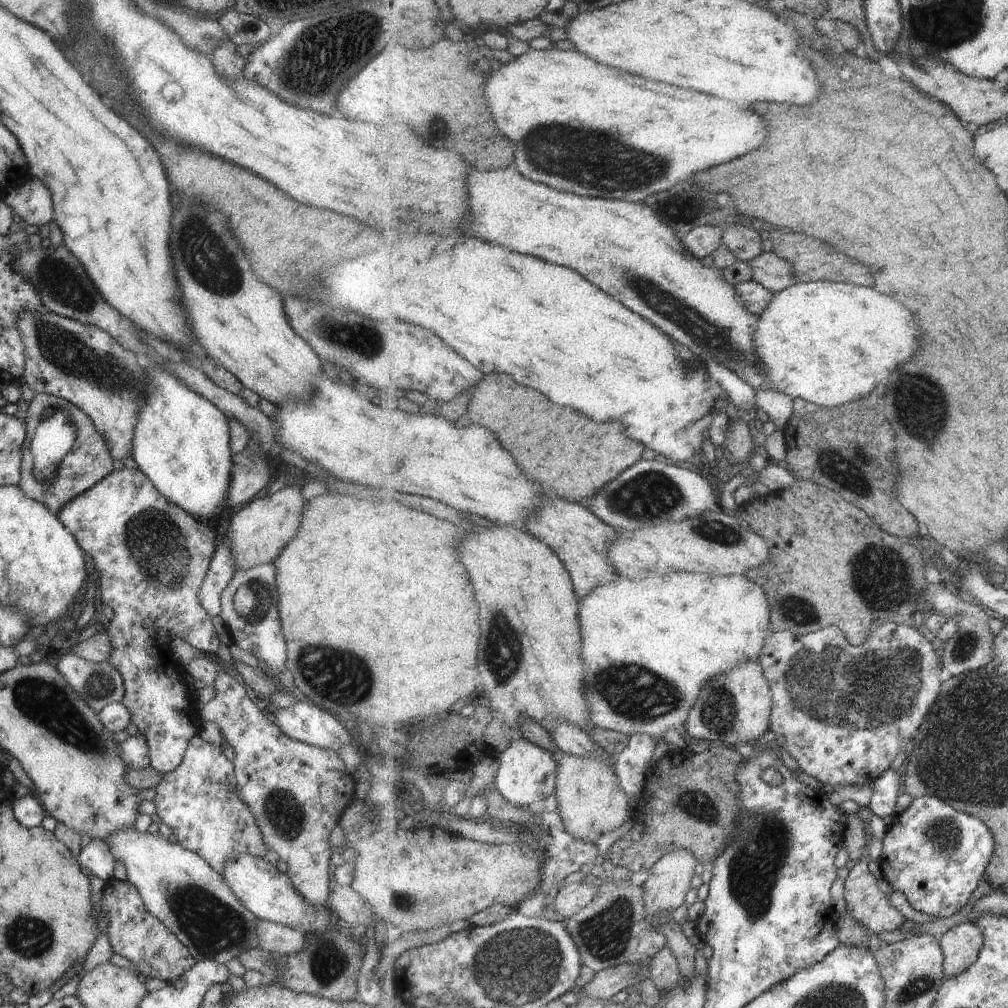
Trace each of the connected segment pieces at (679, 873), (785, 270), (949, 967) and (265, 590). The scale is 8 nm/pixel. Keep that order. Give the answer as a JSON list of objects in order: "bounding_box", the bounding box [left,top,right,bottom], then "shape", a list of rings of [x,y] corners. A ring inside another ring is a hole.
[{"bounding_box":[643,849,701,922],"shape":[[[676,849],[648,868],[648,878],[643,883],[647,920],[651,922],[651,920],[658,917],[662,921],[670,915],[672,910],[681,908],[685,904],[687,892],[691,890],[691,880],[700,869],[701,867],[695,855],[687,849]]]},{"bounding_box":[750,251,799,294],"shape":[[[771,251],[763,252],[750,263],[754,280],[775,294],[799,283],[795,278],[794,264]]]},{"bounding_box":[939,920,985,978],"shape":[[[971,920],[951,927],[940,938],[939,944],[946,958],[945,978],[960,975],[977,962],[984,938],[985,933]]]},{"bounding_box":[220,561,286,679],"shape":[[[272,561],[233,573],[227,586],[220,592],[220,611],[231,643],[250,652],[258,662],[267,663],[271,671],[267,675],[277,679],[276,674],[286,668],[285,641],[278,615],[278,592],[275,584],[275,565]]]}]

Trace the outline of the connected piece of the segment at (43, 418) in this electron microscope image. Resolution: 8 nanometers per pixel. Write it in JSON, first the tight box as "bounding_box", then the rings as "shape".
{"bounding_box":[17,393,114,514],"shape":[[[35,393],[28,402],[23,421],[26,433],[20,448],[20,479],[17,485],[27,498],[39,501],[39,504],[44,504],[52,513],[56,514],[74,496],[114,470],[114,459],[109,454],[105,439],[97,432],[92,420],[69,401],[53,395]]]}

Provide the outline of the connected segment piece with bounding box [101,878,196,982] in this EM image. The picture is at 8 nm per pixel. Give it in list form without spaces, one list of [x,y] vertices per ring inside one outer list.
[[[111,879],[106,882],[101,896],[101,914],[109,919],[107,934],[113,953],[130,960],[142,979],[161,979],[169,982],[189,970],[195,959],[187,948],[162,922],[147,912],[137,889],[129,882]]]

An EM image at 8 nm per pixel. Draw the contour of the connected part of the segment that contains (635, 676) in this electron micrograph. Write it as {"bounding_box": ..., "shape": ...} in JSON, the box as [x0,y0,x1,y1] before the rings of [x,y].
{"bounding_box":[580,572,773,738],"shape":[[[672,572],[665,576],[646,578],[634,581],[625,577],[616,577],[609,584],[598,586],[585,599],[580,600],[580,625],[583,628],[583,658],[585,658],[585,672],[587,672],[587,700],[591,708],[592,722],[595,729],[605,728],[618,731],[627,737],[637,733],[645,733],[661,738],[667,730],[676,728],[682,730],[686,720],[690,718],[690,712],[703,692],[703,686],[710,683],[716,676],[727,674],[741,663],[747,661],[760,662],[766,640],[773,634],[770,631],[771,606],[766,592],[754,580],[745,575],[713,576],[710,574]]]}

